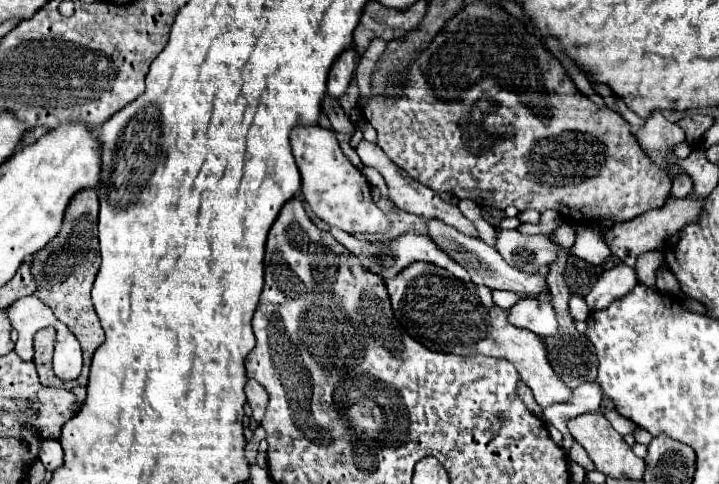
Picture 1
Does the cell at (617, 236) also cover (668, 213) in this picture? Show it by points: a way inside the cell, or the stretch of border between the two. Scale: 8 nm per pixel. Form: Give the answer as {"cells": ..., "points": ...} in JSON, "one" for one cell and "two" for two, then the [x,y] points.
{"cells":"one","points":[[642,229]]}

